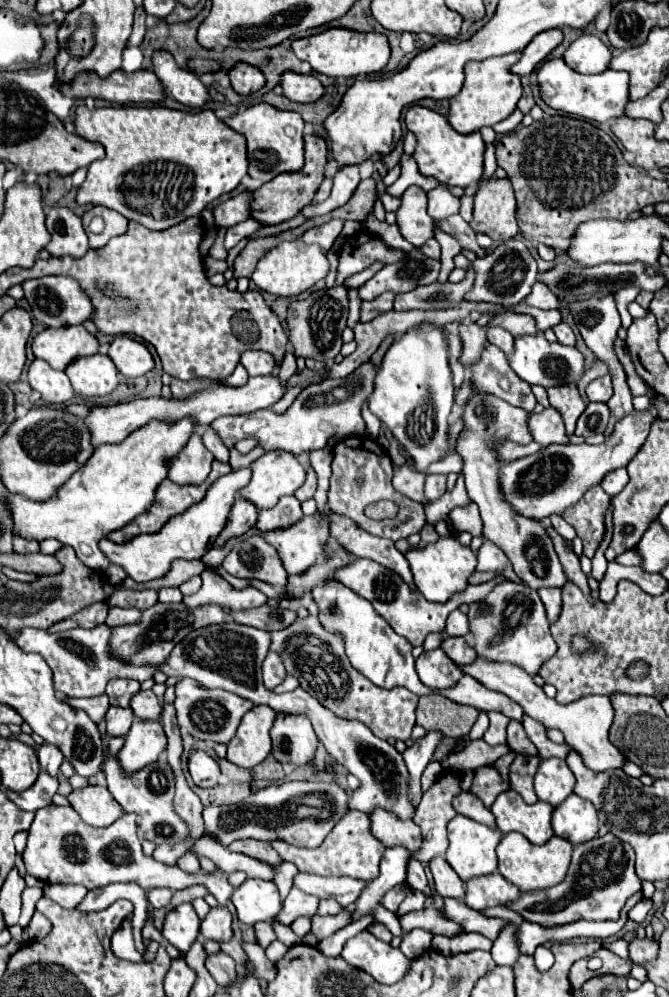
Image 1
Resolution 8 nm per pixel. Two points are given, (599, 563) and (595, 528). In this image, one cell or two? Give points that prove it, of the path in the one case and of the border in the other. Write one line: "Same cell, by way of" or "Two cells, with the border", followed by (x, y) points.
Two cells, with the border (592, 559), (606, 535), (605, 517), (610, 510)

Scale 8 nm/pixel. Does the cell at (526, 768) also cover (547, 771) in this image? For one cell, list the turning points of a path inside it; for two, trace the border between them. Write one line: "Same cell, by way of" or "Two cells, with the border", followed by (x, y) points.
Two cells, with the border (539, 801), (536, 791), (534, 790), (533, 781), (534, 776), (538, 771), (538, 766), (540, 765), (541, 759)

